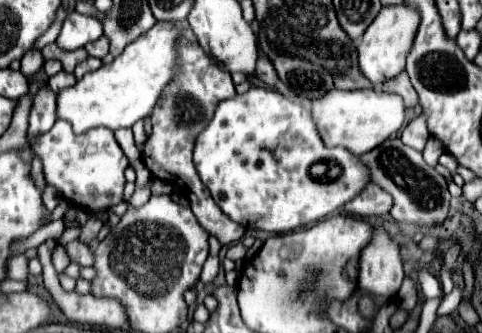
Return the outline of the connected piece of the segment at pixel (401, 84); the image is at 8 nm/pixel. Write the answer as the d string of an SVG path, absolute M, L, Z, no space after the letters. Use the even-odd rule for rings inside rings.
M402 71L396 79L390 79L388 83L384 83L382 85L382 89L386 91L386 93L396 93L396 95L400 95L402 99L404 99L404 103L406 103L406 107L408 109L414 109L414 107L418 107L418 95L416 95L416 91L414 91L414 87L412 87L412 83L410 83L410 79L408 79L408 75L406 75L406 71Z

